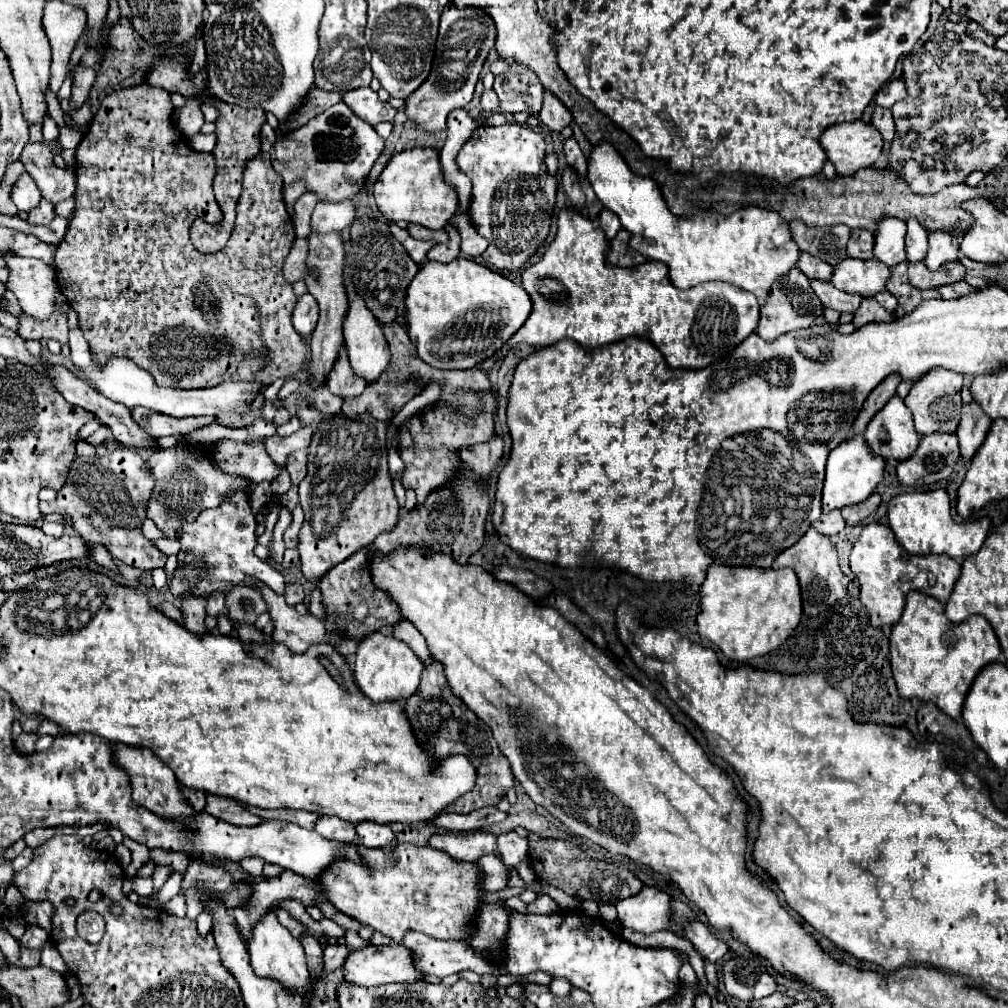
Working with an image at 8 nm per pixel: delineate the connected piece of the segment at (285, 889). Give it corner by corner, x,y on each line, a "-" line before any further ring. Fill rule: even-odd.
284,870
282,874
268,878
268,876
252,876
254,894
250,896
250,902
246,906
236,906
232,910
234,918
238,920
238,928
242,932
242,938
248,940
252,934
252,924
272,906
280,900
300,900
304,906
310,906
314,898
318,896
314,882
308,878
302,878
298,874
290,874
290,870

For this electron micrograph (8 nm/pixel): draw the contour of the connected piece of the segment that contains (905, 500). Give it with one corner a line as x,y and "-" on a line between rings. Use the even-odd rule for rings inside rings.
946,490
898,494
888,504
888,522
896,542
904,550
908,550
908,554
946,554
958,562
976,554
990,530
990,518
982,518
974,524
954,524
950,516
950,500

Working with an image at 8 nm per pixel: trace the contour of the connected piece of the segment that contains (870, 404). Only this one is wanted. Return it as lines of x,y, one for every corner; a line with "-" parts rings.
892,374
890,378
886,378
882,384
878,384
878,388
866,398
856,422
854,422
854,434
864,434
868,422
874,418
874,414
894,396
896,386
900,384
900,378
896,374

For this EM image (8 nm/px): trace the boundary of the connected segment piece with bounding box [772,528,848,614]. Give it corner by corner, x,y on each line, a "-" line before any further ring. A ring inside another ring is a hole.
810,528
794,546
778,554
772,568
784,568
790,566
798,580
802,590
802,606
804,614
826,614
830,606
838,606
838,602
848,594
848,578
842,574
838,566
838,552
828,536
818,534
814,528

